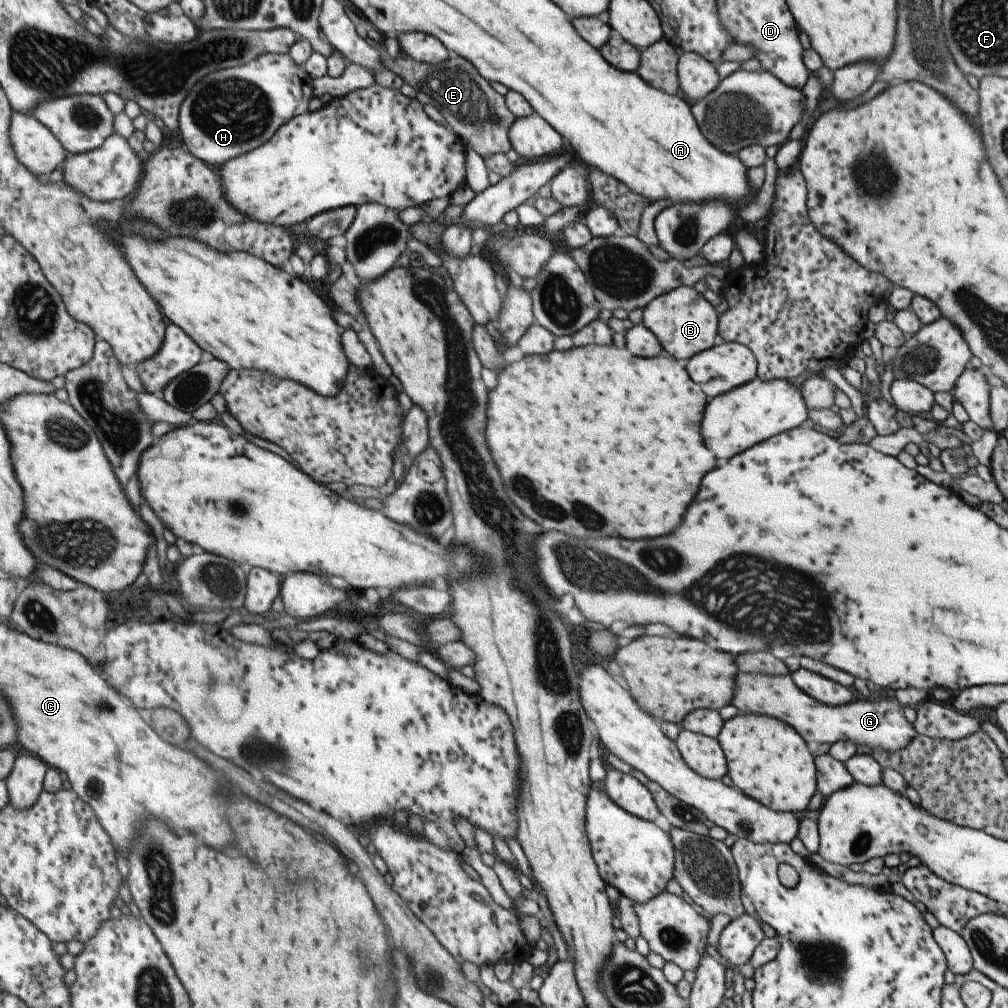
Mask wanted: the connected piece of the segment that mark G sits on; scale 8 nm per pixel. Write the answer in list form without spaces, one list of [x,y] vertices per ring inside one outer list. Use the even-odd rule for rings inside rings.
[[[737,671],[734,676],[735,686],[730,704],[739,713],[767,715],[791,726],[808,746],[831,744],[838,740],[850,740],[865,744],[869,748],[880,748],[885,752],[895,752],[904,747],[916,734],[913,725],[905,719],[901,706],[895,698],[885,696],[875,701],[857,700],[839,706],[821,704],[804,692],[801,692],[790,675],[766,675],[763,673],[746,673]]]

